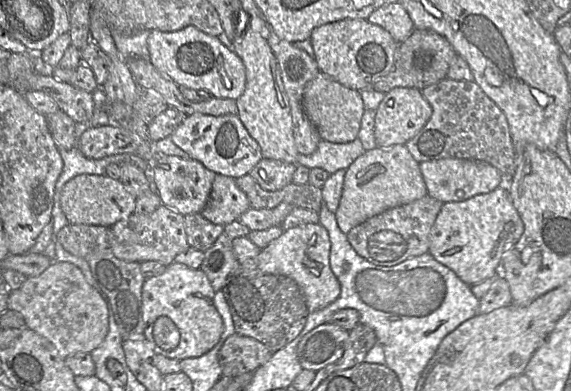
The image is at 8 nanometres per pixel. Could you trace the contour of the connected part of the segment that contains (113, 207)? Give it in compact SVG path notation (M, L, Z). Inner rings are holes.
M77 175L67 181L59 193L60 207L69 224L111 227L134 213L136 200L119 179L107 175Z

